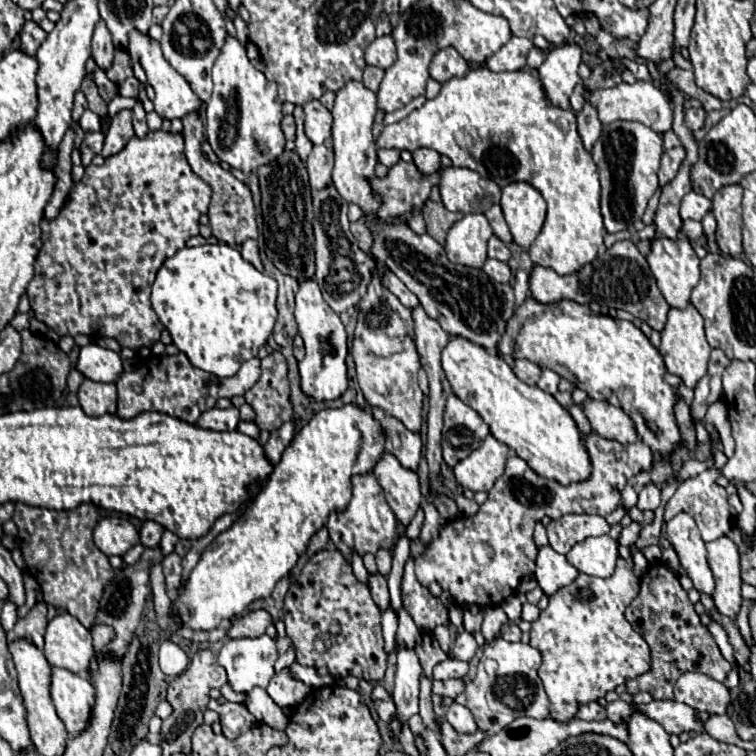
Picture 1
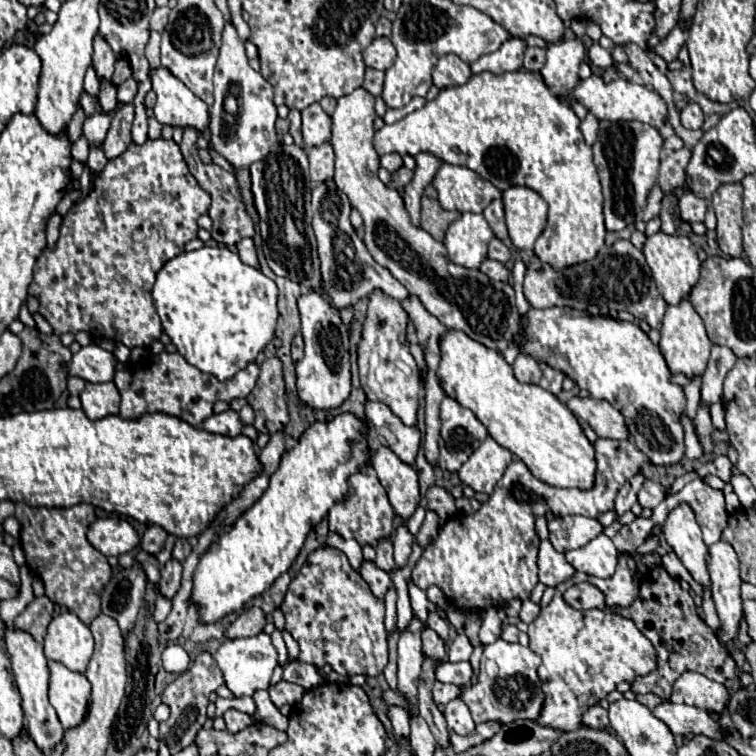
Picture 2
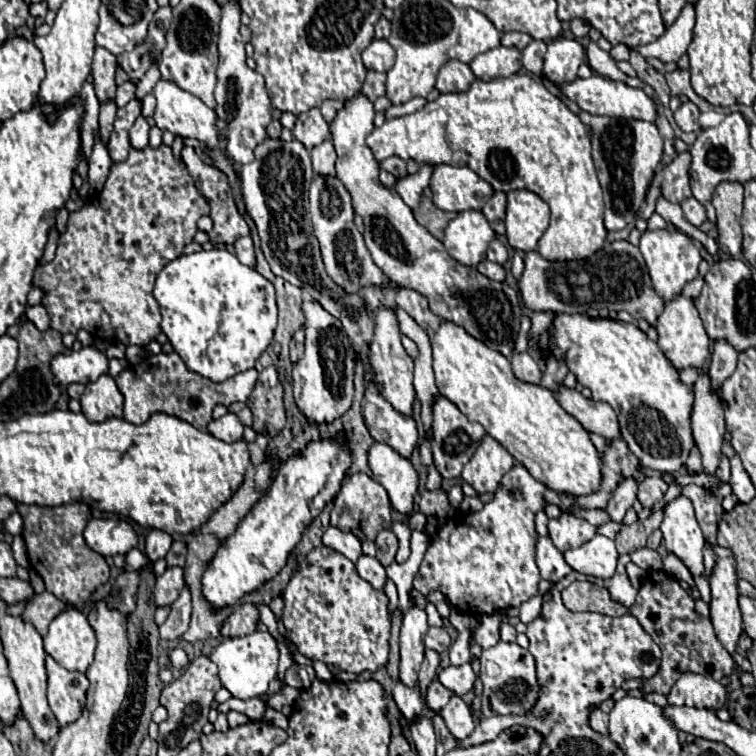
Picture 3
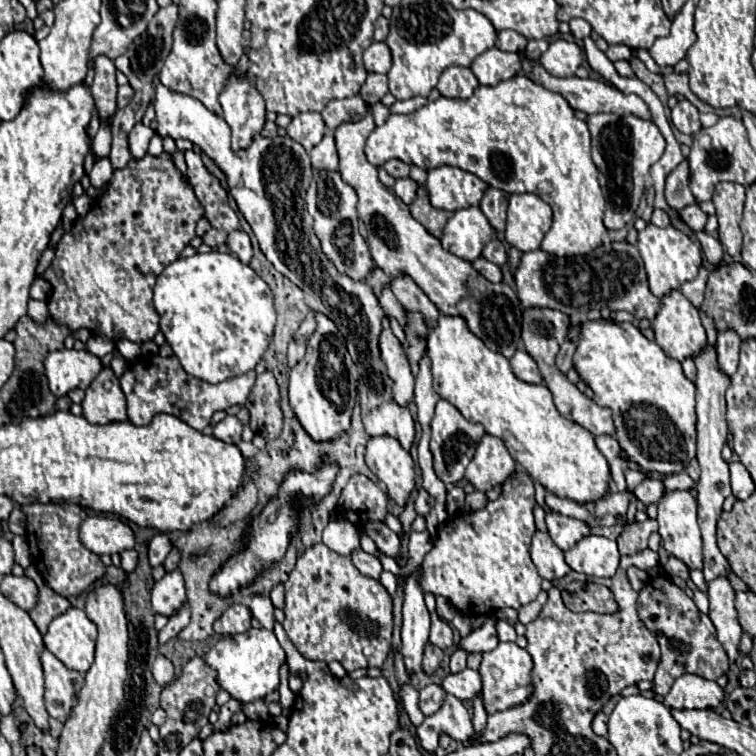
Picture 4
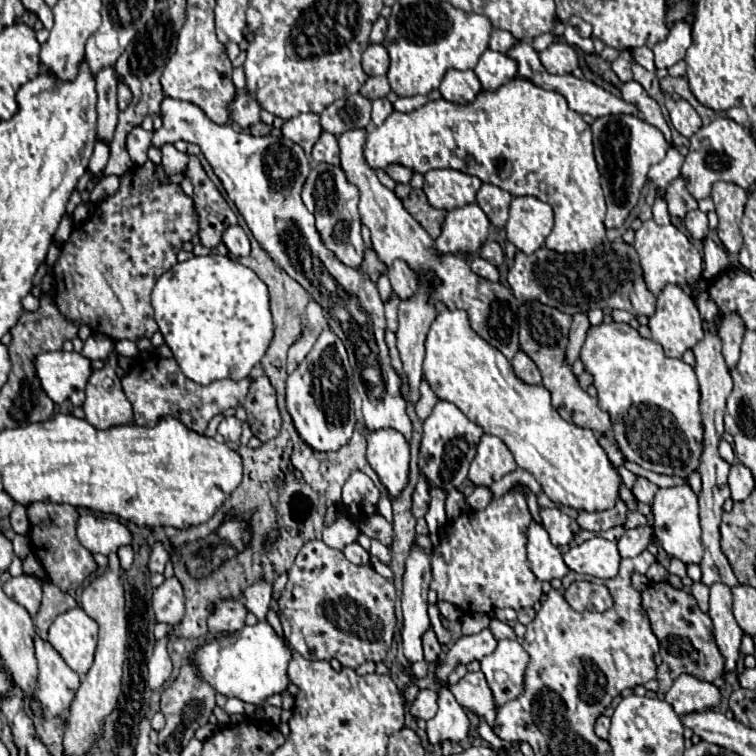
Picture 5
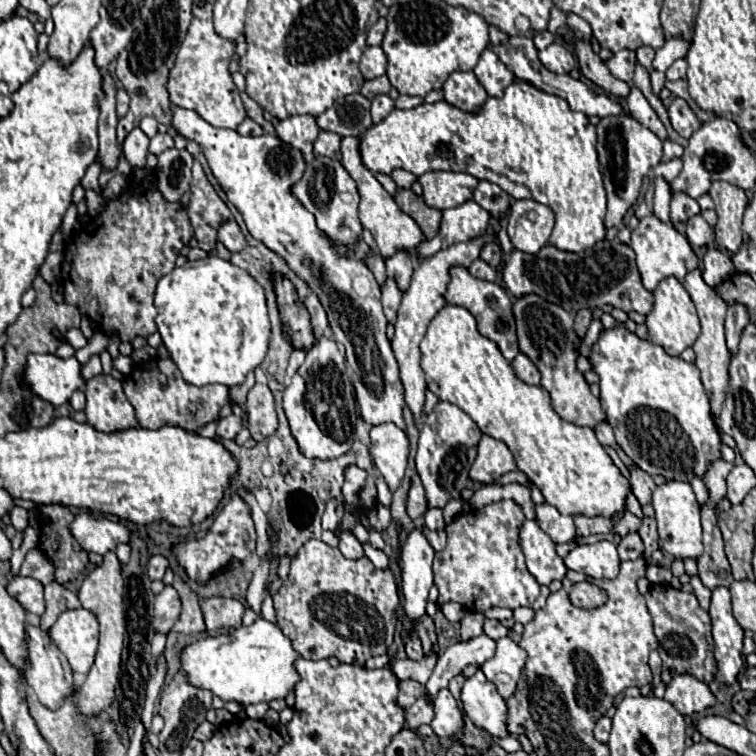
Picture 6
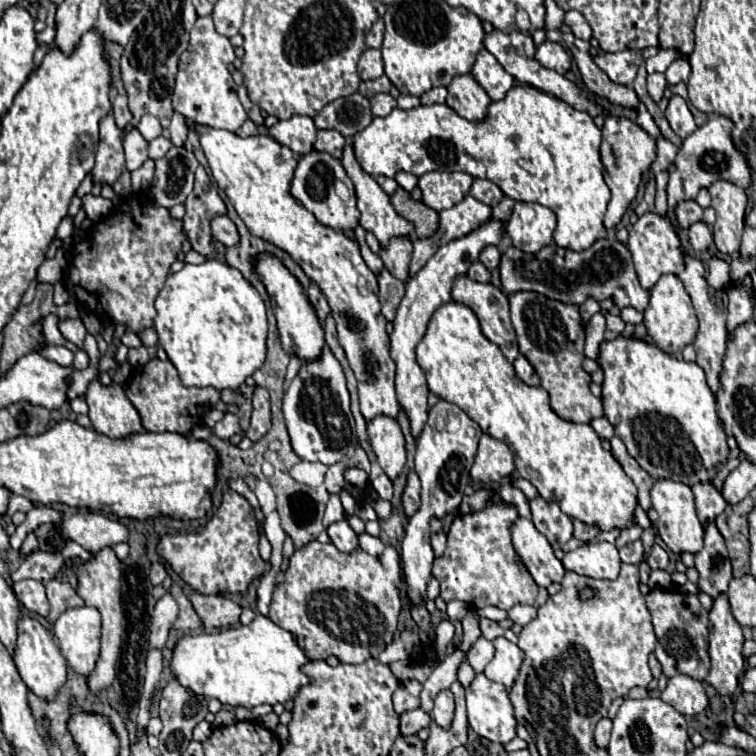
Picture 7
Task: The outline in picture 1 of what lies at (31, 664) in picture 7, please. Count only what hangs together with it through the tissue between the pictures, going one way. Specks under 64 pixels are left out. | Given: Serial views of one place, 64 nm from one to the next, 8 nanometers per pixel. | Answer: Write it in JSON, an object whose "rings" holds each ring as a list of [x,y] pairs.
{"rings":[[[52,666],[50,694],[56,714],[64,722],[66,730],[72,736],[80,734],[86,728],[94,706],[94,686],[90,680],[82,674]]]}

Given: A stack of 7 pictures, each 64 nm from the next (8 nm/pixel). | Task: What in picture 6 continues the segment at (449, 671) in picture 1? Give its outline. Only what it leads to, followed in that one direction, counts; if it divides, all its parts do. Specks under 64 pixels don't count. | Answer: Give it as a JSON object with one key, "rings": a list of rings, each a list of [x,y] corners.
{"rings":[[[482,670],[464,682],[462,702],[466,716],[474,722],[476,728],[484,730],[492,738],[510,736],[506,700],[498,694],[496,686],[486,680]]]}

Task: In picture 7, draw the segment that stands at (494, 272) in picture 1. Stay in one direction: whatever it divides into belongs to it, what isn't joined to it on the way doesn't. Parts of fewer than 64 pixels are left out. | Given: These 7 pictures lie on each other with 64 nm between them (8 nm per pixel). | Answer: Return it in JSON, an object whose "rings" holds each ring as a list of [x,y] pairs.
{"rings":[[[474,262],[468,270],[468,278],[476,280],[476,282],[490,282],[490,272],[480,262]]]}

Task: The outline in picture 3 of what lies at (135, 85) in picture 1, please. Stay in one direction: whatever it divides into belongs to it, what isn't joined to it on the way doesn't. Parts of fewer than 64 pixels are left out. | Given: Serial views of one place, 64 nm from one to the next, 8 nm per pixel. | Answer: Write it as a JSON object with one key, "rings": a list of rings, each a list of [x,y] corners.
{"rings":[[[126,82],[126,84],[122,84],[122,86],[118,86],[118,92],[116,92],[116,98],[114,98],[114,102],[116,102],[116,106],[118,108],[124,108],[132,98],[134,98],[134,94],[136,94],[136,86],[132,84],[132,82]]]}

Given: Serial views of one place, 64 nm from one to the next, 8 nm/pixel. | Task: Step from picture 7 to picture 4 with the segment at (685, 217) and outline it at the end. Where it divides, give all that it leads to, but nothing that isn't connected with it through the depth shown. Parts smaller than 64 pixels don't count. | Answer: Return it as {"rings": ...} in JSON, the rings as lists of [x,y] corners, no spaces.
{"rings":[[[686,160],[666,178],[666,202],[670,210],[676,210],[676,212],[682,212],[686,206],[692,206],[696,202],[688,188]]]}

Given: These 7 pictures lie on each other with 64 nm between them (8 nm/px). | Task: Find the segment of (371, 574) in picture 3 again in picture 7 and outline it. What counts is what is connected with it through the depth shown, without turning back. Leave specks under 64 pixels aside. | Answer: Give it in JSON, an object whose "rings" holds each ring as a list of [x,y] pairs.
{"rings":[[[340,520],[340,522],[334,522],[326,528],[332,544],[340,550],[340,552],[350,552],[358,546],[358,538],[356,538],[356,532],[348,526],[346,520]]]}

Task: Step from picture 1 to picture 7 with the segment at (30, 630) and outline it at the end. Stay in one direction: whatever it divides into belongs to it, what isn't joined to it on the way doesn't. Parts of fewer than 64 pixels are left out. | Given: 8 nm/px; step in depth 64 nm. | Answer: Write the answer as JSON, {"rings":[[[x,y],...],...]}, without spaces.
{"rings":[[[56,578],[46,584],[46,594],[50,600],[50,616],[48,616],[50,622],[54,622],[68,608],[84,606],[84,600],[76,594],[76,590],[68,582],[62,582]]]}

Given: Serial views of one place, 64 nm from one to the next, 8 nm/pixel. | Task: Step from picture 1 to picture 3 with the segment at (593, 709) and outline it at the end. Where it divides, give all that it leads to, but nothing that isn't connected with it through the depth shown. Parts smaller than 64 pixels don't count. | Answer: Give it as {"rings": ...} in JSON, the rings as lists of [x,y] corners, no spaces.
{"rings":[[[596,708],[590,714],[590,726],[592,726],[592,730],[596,730],[600,734],[608,734],[608,714],[602,712],[600,708]]]}

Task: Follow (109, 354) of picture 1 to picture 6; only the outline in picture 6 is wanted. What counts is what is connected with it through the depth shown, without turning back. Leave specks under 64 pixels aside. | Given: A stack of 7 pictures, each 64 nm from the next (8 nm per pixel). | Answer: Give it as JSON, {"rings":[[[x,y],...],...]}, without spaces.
{"rings":[[[28,354],[20,384],[30,388],[40,400],[62,406],[78,388],[82,388],[80,368],[82,366],[74,356],[62,360],[54,354]]]}

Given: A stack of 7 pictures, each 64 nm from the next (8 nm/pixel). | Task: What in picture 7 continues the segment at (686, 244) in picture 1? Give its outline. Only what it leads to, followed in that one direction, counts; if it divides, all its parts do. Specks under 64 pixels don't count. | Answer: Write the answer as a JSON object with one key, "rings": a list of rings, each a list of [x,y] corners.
{"rings":[[[646,212],[638,218],[636,224],[630,226],[630,238],[628,238],[628,250],[634,260],[634,268],[638,274],[638,280],[642,288],[650,290],[662,274],[678,274],[682,272],[682,248],[680,248],[680,238],[674,232],[672,224],[662,218],[656,212]]]}

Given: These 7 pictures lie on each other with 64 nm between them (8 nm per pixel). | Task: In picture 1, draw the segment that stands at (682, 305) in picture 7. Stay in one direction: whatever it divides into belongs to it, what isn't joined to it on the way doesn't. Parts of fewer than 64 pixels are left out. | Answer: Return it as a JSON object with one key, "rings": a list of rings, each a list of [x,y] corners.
{"rings":[[[688,304],[686,308],[670,308],[668,312],[668,320],[666,326],[662,330],[662,344],[658,348],[658,352],[664,358],[666,370],[670,374],[676,374],[684,380],[686,386],[694,388],[698,384],[698,380],[706,374],[708,368],[708,356],[710,356],[710,344],[706,340],[704,334],[704,324],[702,324],[702,316],[698,316],[698,312],[694,312],[694,306]]]}

